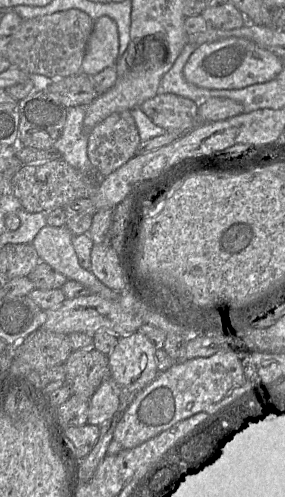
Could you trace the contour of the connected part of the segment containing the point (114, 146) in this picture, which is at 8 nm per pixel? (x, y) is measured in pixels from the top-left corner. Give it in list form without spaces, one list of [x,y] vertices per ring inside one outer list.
[[[131,111],[116,112],[88,132],[88,158],[95,171],[106,177],[134,157],[140,143]]]

